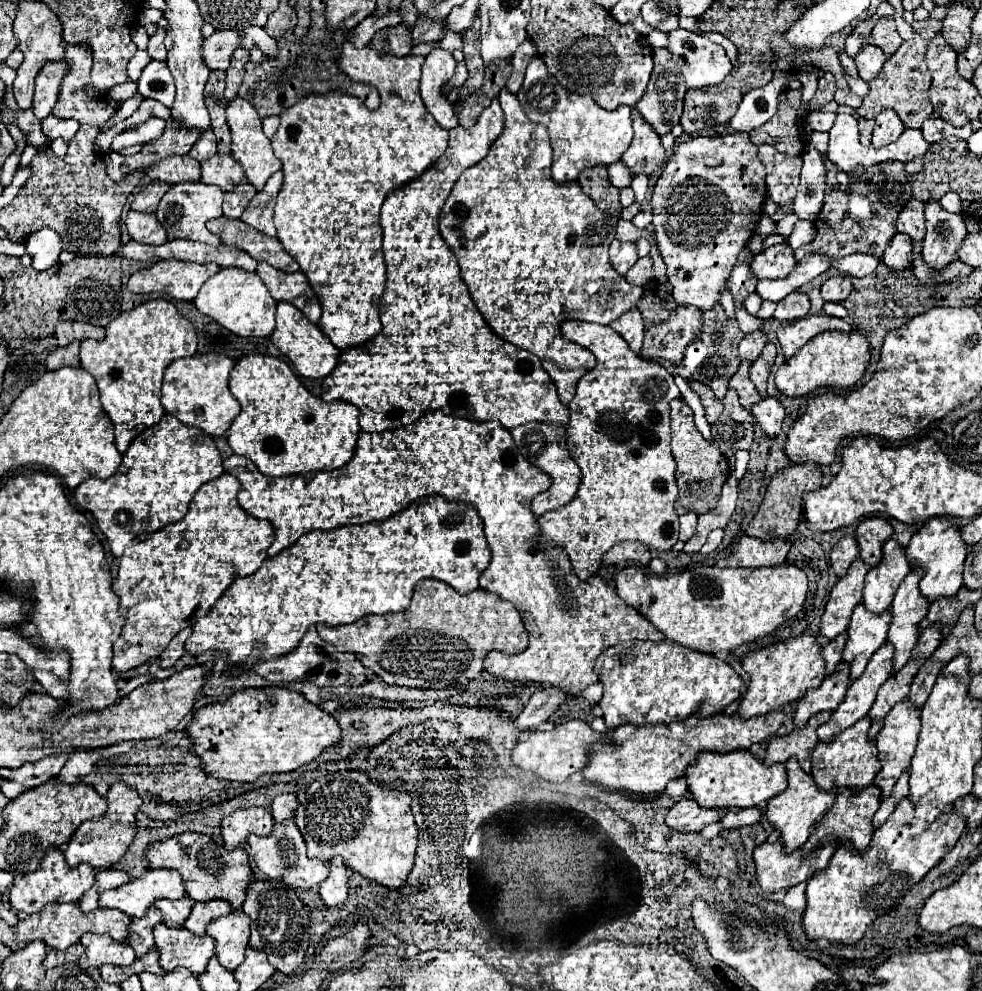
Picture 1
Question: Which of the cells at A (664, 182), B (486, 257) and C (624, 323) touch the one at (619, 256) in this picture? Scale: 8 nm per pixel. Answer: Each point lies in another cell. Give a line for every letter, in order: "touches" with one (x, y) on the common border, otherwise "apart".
A: apart
B: touches (611, 262)
C: apart

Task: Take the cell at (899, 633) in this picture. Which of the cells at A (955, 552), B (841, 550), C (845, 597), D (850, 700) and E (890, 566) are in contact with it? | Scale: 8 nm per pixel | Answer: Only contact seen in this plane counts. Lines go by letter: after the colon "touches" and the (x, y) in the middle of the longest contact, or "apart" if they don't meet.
A: touches (918, 585)
B: apart
C: apart
D: touches (892, 655)
E: touches (897, 589)

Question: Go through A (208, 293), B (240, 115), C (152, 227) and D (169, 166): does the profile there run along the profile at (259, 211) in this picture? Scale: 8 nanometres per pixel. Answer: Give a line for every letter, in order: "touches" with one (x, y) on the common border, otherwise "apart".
A: apart
B: touches (267, 180)
C: apart
D: apart

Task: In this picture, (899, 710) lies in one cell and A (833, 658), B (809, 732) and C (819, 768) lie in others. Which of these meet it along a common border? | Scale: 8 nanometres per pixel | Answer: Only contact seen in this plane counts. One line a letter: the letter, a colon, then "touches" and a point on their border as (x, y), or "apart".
A: apart
B: apart
C: touches (878, 761)

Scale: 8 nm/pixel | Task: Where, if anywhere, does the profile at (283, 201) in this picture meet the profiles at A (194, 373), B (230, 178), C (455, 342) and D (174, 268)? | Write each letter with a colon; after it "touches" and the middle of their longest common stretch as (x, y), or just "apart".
A: apart
B: apart
C: touches (393, 191)
D: apart

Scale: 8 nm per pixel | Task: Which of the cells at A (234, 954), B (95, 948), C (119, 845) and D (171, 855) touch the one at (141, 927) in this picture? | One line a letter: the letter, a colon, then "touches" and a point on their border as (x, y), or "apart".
A: apart
B: touches (132, 948)
C: apart
D: apart

